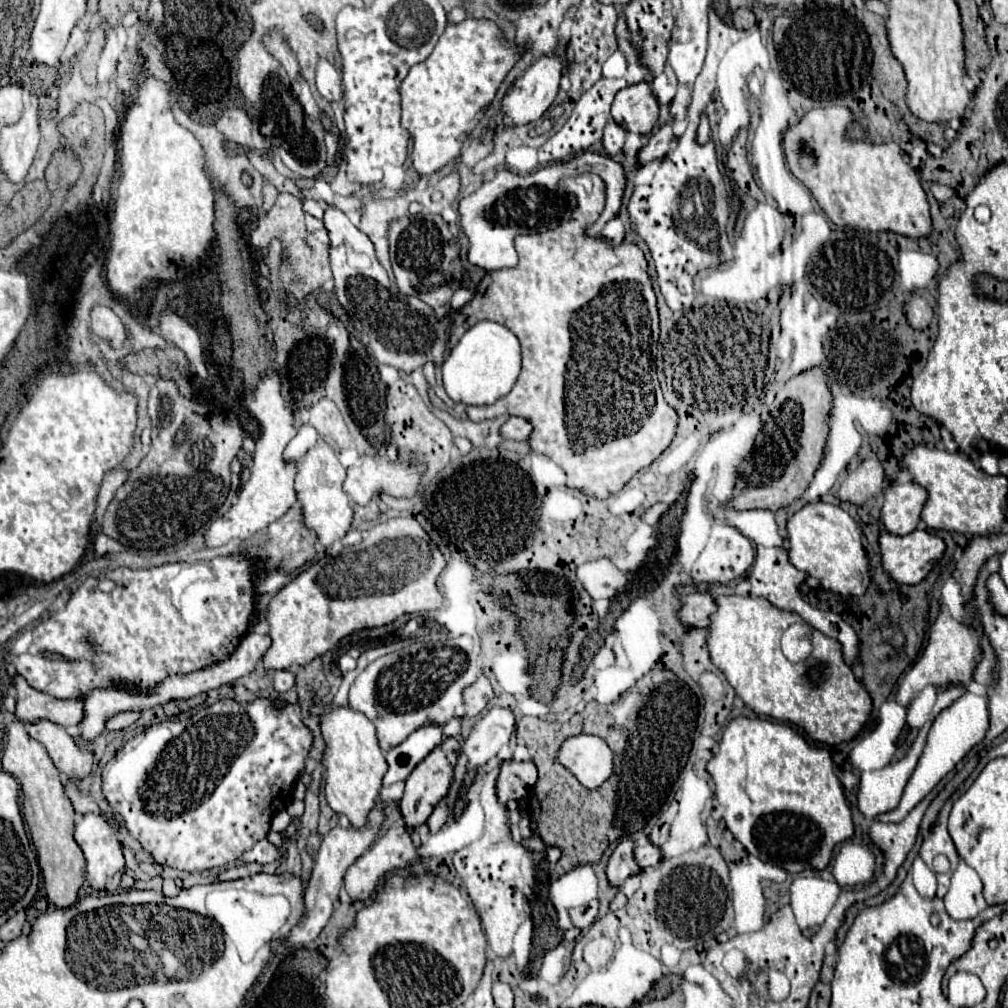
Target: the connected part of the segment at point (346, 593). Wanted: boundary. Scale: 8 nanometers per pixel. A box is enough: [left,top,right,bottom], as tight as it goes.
[263,522,447,670]

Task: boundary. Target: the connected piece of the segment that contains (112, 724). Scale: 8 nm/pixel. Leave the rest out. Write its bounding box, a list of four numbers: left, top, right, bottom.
[107,712,135,730]

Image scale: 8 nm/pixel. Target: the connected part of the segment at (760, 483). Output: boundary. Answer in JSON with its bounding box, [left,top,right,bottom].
[729,366,833,510]

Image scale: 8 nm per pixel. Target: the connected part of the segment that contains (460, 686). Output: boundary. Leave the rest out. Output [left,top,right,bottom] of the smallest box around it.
[349,636,479,752]

